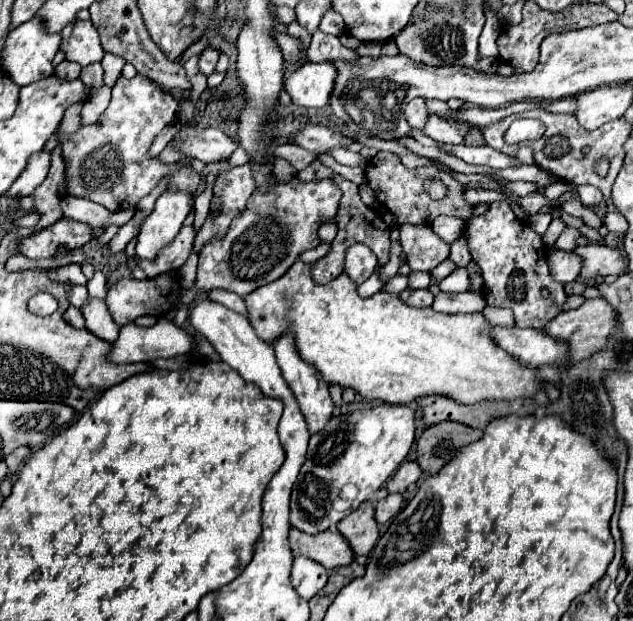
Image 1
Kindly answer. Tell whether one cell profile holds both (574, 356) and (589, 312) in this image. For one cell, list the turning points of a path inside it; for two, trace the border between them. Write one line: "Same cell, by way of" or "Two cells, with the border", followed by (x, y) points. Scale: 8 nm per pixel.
Same cell, by way of (584, 334)

